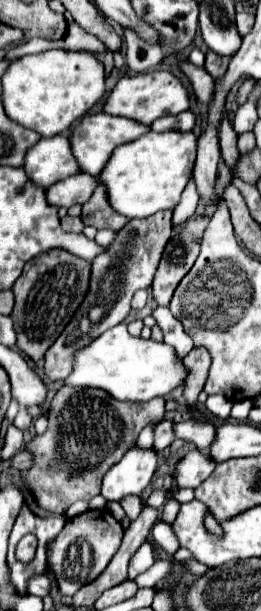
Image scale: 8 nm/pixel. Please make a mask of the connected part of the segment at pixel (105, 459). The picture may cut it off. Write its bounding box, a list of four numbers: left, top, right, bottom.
[20,386,164,514]

